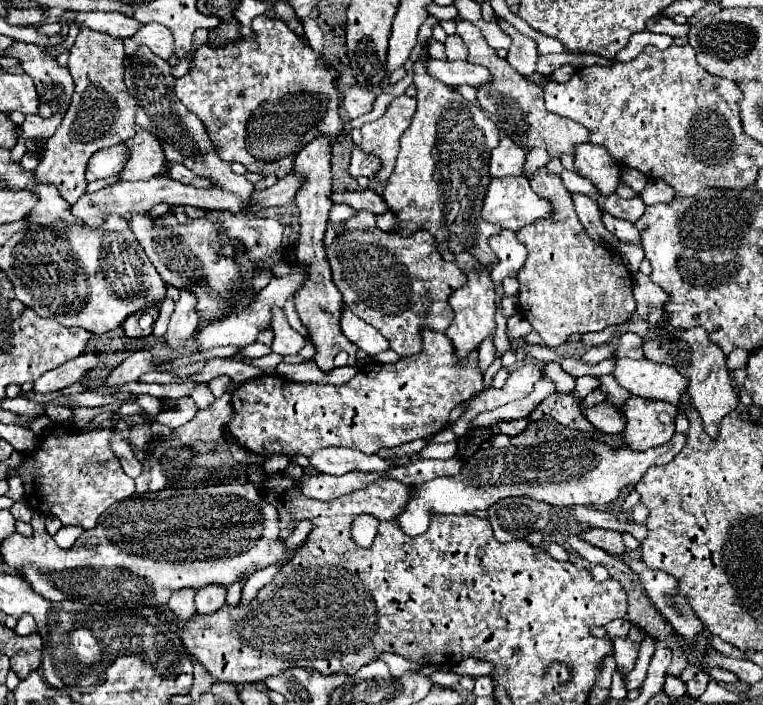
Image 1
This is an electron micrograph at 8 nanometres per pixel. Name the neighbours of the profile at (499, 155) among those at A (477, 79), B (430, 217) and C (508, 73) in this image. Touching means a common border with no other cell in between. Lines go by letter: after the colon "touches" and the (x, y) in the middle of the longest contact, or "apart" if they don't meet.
A: apart
B: touches (490, 156)
C: touches (513, 142)

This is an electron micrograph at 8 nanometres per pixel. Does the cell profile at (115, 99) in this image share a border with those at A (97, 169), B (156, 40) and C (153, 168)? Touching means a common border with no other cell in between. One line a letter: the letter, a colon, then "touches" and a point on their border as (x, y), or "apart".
A: touches (93, 154)
B: touches (123, 48)
C: touches (131, 137)

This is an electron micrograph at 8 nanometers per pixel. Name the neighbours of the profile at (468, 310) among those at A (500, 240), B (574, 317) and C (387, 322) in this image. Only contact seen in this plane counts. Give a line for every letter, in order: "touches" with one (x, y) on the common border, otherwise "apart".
A: touches (491, 278)
B: apart
C: touches (450, 304)

